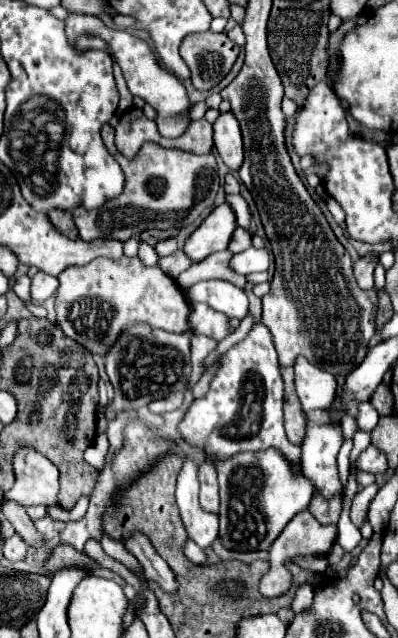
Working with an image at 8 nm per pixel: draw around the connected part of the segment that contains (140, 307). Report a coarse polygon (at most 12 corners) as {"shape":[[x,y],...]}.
{"shape":[[138,257],[58,279],[58,325],[106,355],[136,323],[190,331],[184,291]]}

